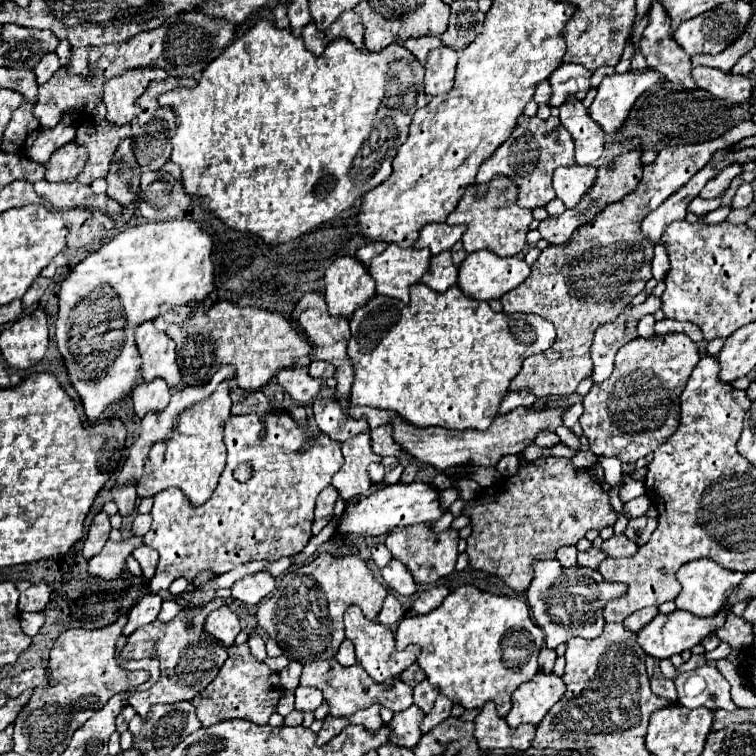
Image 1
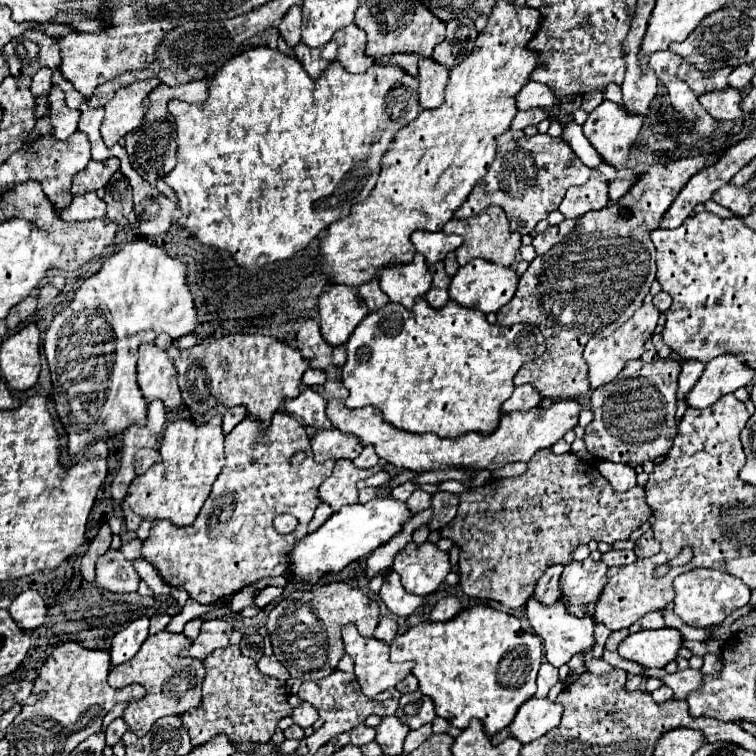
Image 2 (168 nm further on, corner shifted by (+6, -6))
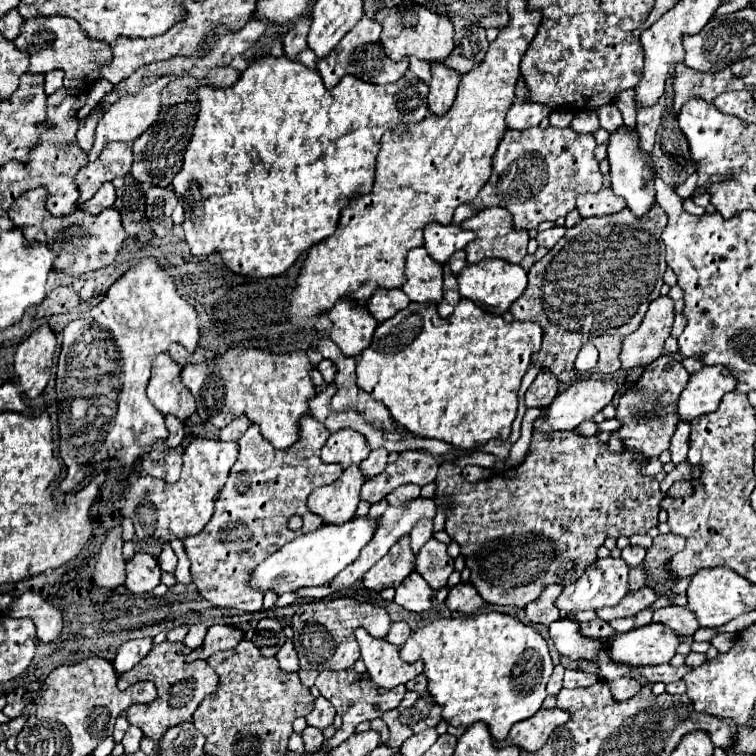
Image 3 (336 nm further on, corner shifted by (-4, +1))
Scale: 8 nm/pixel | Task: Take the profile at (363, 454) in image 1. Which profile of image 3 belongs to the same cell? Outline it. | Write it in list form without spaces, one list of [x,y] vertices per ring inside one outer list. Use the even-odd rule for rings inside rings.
[[[350,465],[332,485],[318,487],[308,497],[308,509],[318,513],[324,523],[344,523],[356,513],[360,503],[360,489],[364,483],[366,477],[360,467]]]

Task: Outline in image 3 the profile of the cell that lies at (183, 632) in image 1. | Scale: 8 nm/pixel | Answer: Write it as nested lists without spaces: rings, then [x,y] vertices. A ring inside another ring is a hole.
[[[162,641],[160,645],[154,645],[148,657],[144,657],[138,665],[134,665],[130,671],[122,673],[118,677],[118,687],[126,689],[132,683],[138,681],[154,681],[158,687],[158,697],[152,703],[134,703],[126,711],[126,719],[140,727],[146,737],[150,739],[160,739],[164,735],[164,729],[180,723],[180,721],[190,721],[192,713],[200,705],[200,701],[208,695],[212,695],[218,687],[218,677],[214,669],[206,661],[192,661],[186,663],[186,655],[190,649],[184,643],[172,643],[172,641]]]

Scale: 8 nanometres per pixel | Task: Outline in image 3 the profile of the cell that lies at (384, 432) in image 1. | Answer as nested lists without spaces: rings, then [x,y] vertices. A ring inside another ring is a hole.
[[[384,447],[370,451],[370,455],[360,463],[360,469],[366,477],[374,477],[376,473],[382,473],[386,467],[386,459],[388,459],[388,451]]]

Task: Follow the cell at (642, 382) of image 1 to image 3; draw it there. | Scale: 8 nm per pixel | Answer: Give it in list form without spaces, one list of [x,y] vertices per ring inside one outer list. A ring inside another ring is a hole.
[[[662,355],[654,363],[646,365],[640,379],[634,381],[618,399],[616,419],[622,423],[620,429],[610,435],[618,435],[624,441],[624,449],[642,453],[652,459],[670,447],[670,439],[680,421],[678,397],[684,391],[690,373],[682,367],[682,361],[674,355]]]

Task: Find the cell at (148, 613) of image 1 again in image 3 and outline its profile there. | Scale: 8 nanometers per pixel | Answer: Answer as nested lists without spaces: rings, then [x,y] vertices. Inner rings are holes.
[[[142,637],[142,639],[132,639],[126,641],[120,649],[118,655],[114,659],[114,669],[116,673],[126,673],[128,669],[132,669],[136,663],[140,663],[148,651],[152,649],[152,637]]]

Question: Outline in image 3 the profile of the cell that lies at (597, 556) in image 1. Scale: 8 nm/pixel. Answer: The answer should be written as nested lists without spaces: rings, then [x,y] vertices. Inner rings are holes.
[[[606,557],[606,559],[596,559],[592,565],[588,565],[588,569],[584,571],[584,575],[580,579],[566,585],[564,593],[560,593],[560,597],[556,601],[556,607],[560,609],[562,615],[576,613],[576,611],[588,611],[588,609],[598,611],[602,607],[616,605],[626,593],[628,593],[628,565],[626,565],[626,561]]]

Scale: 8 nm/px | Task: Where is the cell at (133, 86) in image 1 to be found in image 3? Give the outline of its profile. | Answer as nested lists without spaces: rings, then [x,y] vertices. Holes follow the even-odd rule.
[[[162,75],[162,77],[158,77],[154,83],[146,85],[142,91],[138,91],[138,93],[134,93],[134,95],[124,95],[124,97],[120,97],[116,103],[112,103],[112,105],[106,109],[104,117],[98,121],[96,141],[94,141],[94,147],[92,147],[90,153],[88,153],[88,159],[90,159],[90,161],[96,161],[96,157],[100,155],[100,151],[102,151],[108,143],[112,143],[112,141],[130,143],[130,141],[134,141],[136,137],[140,137],[140,135],[156,121],[156,117],[158,117],[158,113],[160,113],[160,93],[162,93],[162,89],[170,83],[170,79],[172,79],[170,75]]]

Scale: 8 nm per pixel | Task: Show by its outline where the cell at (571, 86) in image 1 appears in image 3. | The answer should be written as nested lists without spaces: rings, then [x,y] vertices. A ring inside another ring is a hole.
[[[514,103],[512,109],[508,111],[508,129],[528,129],[528,127],[534,127],[538,125],[544,117],[548,117],[552,113],[550,107],[542,105],[542,103]]]

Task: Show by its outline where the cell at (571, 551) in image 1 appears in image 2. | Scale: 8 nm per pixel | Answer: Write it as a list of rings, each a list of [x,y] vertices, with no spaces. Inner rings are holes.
[[[550,566],[546,574],[538,580],[538,586],[534,590],[534,600],[542,604],[554,604],[560,598],[560,576],[562,576],[564,566]]]

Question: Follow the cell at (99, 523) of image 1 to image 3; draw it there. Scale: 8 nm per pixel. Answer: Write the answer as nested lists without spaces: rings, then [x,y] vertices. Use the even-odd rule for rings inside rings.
[[[116,525],[100,547],[94,581],[100,587],[114,589],[124,585],[124,557],[122,557],[122,527]]]

